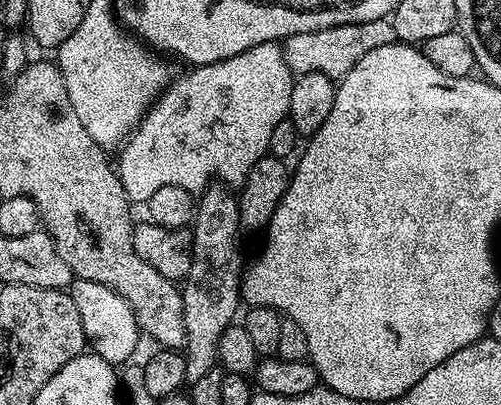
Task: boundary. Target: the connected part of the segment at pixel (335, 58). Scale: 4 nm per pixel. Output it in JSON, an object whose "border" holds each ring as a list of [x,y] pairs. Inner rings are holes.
{"border":[[[388,18],[373,19],[365,23],[338,25],[317,31],[305,31],[286,38],[285,56],[292,74],[324,73],[332,79],[342,79],[369,51],[377,47],[396,44],[393,23]]]}

